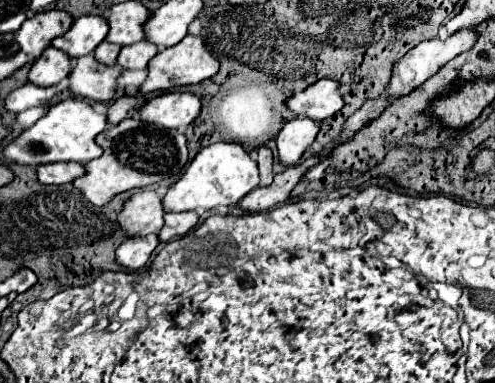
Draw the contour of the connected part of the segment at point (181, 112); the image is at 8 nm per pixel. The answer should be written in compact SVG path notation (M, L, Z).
M163 93L145 103L139 111L147 123L161 125L165 129L187 129L201 111L201 99L193 93Z

